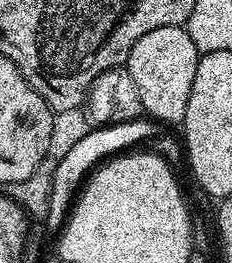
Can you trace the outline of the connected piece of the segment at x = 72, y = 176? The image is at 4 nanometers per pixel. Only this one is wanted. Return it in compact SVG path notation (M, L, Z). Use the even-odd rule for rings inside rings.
M147 116L139 117L125 123L110 124L104 128L91 129L83 134L58 163L57 170L54 171L53 186L50 187L49 208L47 217L43 221L44 227L48 227L53 232L60 231L66 223L76 194L87 178L88 174L101 162L109 157L118 155L123 151L136 147L139 142L146 143L151 138L162 133L162 125Z

